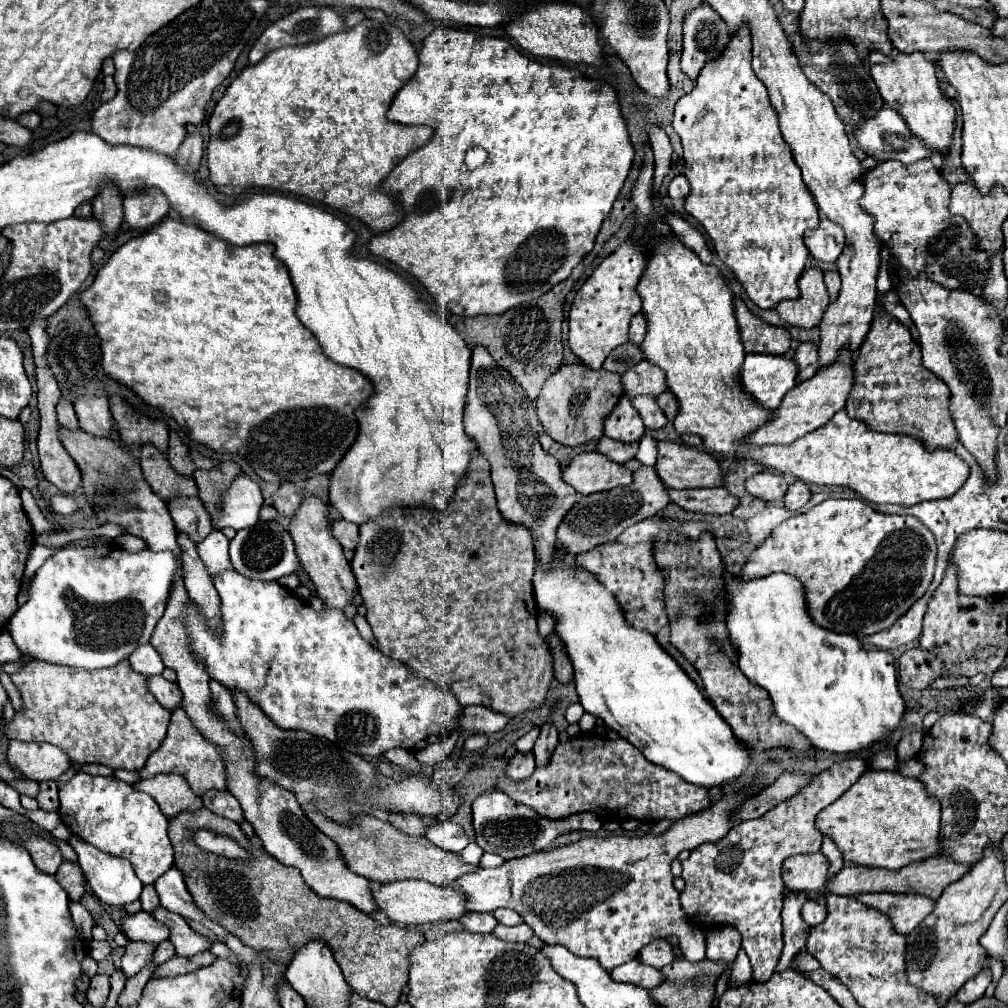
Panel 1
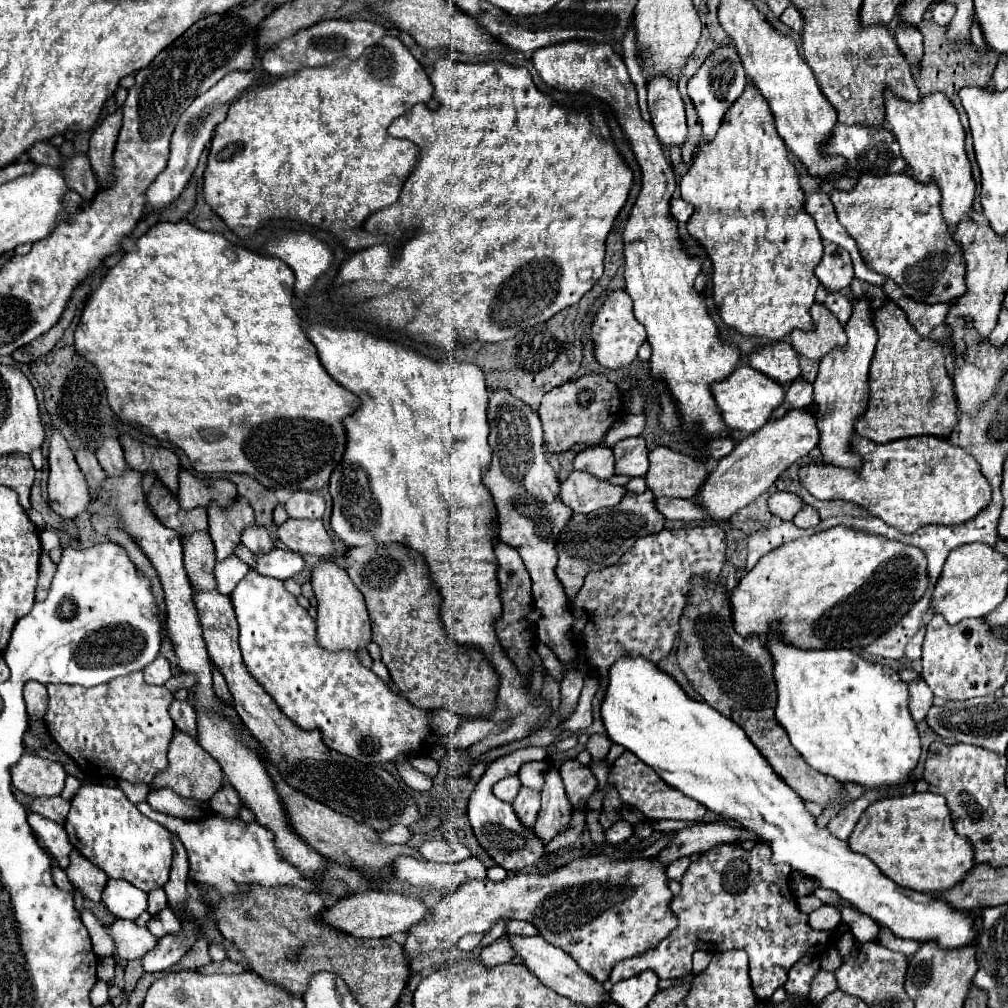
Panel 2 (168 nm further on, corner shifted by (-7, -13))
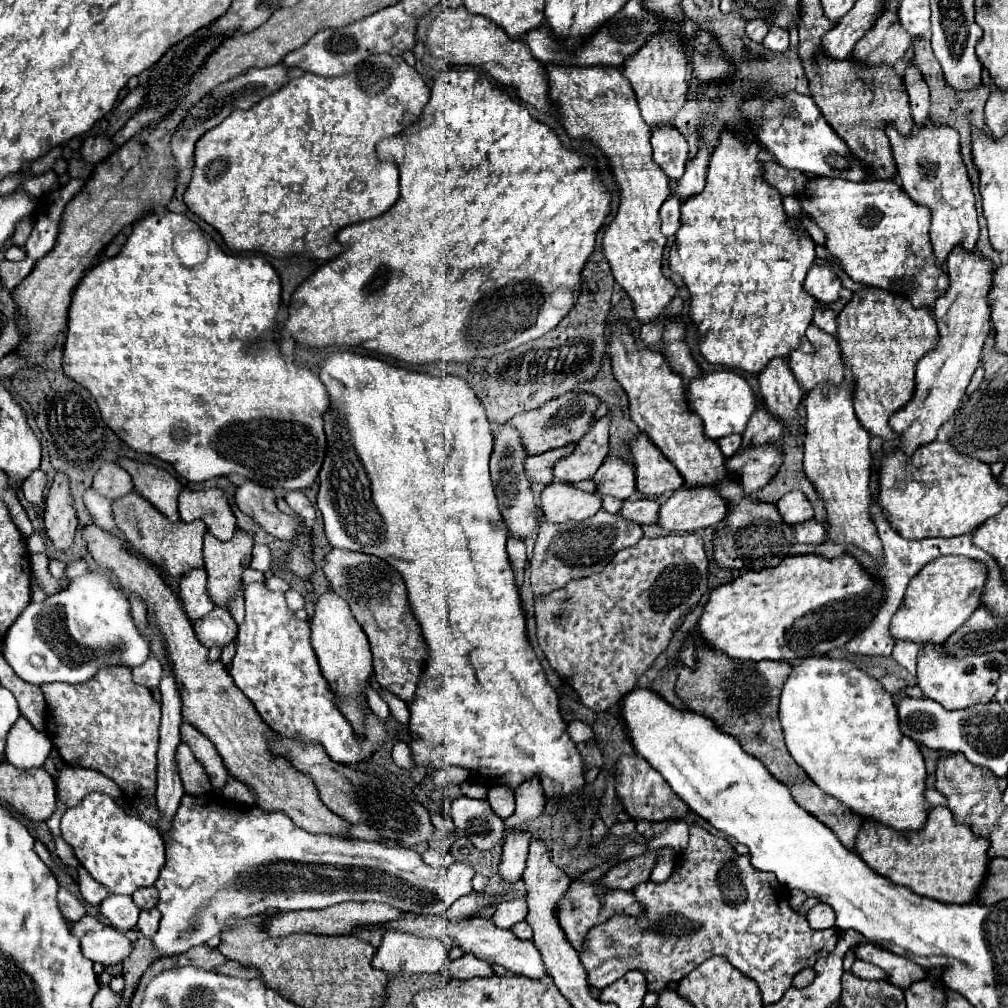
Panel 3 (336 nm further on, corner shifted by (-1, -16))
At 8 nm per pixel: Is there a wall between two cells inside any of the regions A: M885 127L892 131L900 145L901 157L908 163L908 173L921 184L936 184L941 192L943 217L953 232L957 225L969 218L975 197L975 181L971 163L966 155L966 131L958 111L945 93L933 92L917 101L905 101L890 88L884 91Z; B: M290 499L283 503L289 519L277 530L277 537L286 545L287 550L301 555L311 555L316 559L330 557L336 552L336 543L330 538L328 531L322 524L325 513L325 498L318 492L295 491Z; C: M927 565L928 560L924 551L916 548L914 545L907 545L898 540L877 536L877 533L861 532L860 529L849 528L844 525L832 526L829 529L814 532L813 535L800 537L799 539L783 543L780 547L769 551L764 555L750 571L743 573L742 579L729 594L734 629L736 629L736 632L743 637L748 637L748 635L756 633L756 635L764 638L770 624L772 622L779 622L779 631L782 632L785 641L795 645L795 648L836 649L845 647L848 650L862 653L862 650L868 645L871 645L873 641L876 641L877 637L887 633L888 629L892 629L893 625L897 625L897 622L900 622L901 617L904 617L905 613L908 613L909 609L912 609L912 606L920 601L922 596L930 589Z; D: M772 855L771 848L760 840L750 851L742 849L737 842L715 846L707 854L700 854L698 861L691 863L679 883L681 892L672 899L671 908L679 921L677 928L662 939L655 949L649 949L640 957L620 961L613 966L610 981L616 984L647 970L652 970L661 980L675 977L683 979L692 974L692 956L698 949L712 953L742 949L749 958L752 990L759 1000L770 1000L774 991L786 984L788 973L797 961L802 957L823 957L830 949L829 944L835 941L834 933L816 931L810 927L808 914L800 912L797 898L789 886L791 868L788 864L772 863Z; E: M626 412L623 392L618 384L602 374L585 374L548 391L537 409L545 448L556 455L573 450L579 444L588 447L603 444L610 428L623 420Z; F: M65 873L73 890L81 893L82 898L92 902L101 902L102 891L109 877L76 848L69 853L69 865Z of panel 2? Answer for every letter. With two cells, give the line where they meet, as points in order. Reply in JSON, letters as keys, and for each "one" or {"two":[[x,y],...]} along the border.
{"A":"one","B":{"two":[[289,518],[319,518],[321,520]]},"C":"one","D":"one","E":"one","F":"one"}

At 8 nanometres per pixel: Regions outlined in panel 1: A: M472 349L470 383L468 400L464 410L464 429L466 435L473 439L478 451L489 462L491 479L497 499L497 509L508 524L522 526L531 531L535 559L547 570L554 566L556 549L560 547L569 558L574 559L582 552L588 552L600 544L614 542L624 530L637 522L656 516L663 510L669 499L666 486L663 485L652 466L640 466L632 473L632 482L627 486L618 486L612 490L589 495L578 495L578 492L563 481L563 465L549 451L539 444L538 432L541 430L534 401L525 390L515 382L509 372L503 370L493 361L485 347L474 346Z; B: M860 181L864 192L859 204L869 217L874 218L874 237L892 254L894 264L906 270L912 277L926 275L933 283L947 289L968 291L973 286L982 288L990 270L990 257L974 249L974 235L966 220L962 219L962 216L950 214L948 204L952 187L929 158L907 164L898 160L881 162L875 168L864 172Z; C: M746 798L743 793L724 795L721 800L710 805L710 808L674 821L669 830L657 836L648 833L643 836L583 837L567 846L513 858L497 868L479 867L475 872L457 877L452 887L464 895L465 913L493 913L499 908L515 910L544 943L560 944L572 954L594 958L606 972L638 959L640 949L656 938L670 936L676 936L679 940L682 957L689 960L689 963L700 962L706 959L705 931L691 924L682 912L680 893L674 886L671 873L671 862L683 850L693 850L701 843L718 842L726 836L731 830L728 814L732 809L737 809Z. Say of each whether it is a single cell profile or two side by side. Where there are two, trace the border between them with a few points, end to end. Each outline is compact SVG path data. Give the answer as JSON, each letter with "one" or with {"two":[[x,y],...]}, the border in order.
{"A":{"two":[[578,495],[556,527],[555,537],[559,546]]},"B":"one","C":"one"}

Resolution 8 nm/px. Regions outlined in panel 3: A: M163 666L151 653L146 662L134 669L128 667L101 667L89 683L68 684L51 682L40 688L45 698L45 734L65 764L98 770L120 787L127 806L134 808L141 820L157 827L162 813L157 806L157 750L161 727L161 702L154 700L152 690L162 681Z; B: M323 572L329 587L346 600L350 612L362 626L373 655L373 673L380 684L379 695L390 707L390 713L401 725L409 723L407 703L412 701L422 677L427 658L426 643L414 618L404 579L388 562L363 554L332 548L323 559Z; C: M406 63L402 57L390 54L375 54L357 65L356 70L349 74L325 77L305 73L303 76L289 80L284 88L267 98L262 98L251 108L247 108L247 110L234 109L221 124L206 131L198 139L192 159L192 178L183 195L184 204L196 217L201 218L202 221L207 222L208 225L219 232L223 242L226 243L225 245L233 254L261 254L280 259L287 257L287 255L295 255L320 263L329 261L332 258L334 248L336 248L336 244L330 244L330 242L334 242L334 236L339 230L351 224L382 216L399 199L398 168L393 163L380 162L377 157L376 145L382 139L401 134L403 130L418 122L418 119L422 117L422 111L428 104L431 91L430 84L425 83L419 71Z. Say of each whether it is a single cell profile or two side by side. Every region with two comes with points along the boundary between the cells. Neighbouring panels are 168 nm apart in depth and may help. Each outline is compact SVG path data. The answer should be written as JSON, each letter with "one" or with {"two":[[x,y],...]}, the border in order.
{"A":{"two":[[131,669],[133,680],[136,683],[145,685],[151,691]]},"B":{"two":[[381,689],[386,689],[407,702]]},"C":"one"}

